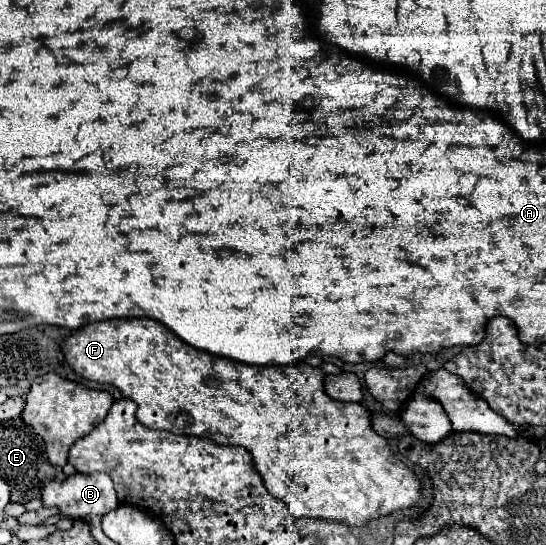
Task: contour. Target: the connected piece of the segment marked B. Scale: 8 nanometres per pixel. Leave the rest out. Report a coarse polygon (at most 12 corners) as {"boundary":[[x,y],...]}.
{"boundary":[[73,474],[43,488],[43,506],[71,518],[117,508],[109,474]]}

